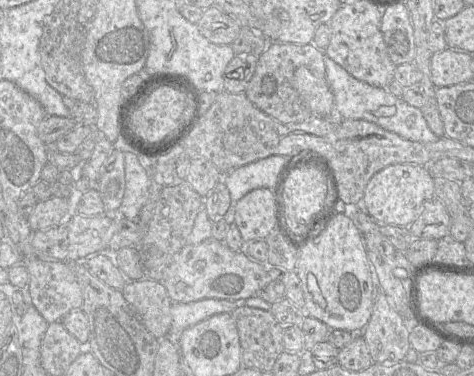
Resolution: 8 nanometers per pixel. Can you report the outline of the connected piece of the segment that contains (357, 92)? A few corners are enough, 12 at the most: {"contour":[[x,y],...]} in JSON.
{"contour":[[327,55],[339,119],[412,141],[439,139],[420,108],[356,79]]}

